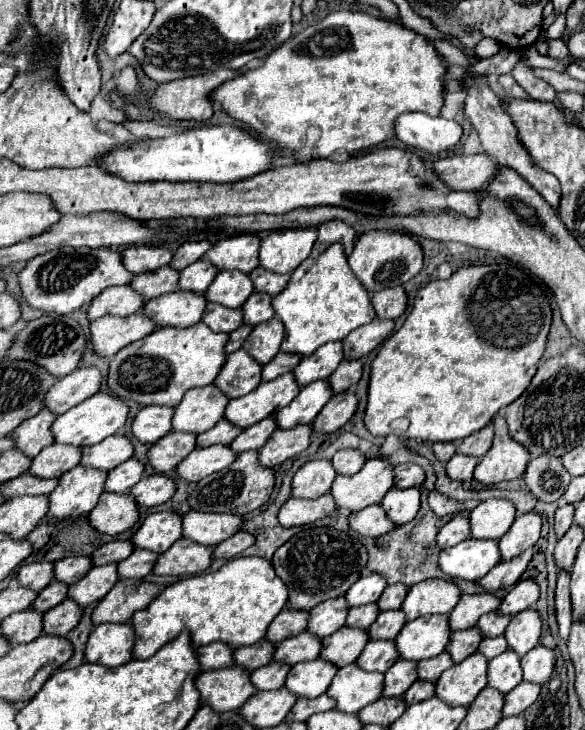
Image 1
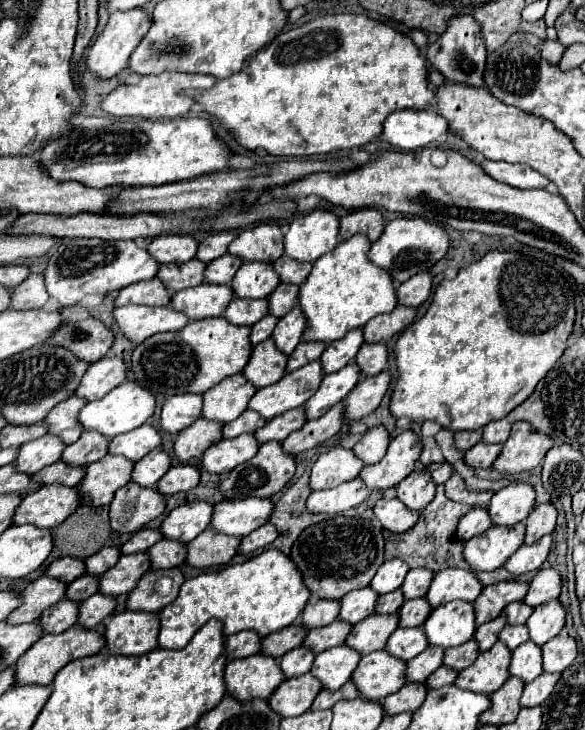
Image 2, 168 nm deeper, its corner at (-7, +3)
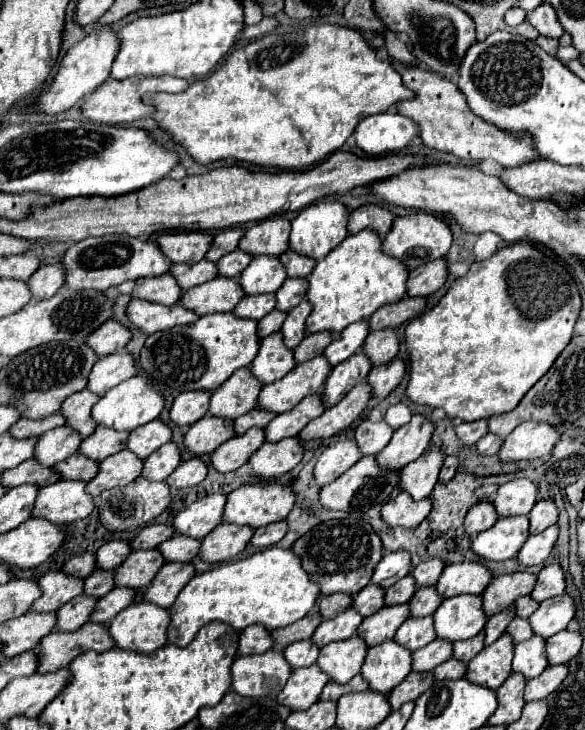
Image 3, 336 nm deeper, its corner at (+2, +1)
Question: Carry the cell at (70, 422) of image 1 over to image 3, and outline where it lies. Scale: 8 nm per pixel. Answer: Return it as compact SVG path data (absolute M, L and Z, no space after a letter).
M132 377L110 389L106 395L102 395L102 399L92 409L92 417L96 423L114 427L116 431L132 431L140 425L158 419L162 409L164 409L164 395L146 377Z

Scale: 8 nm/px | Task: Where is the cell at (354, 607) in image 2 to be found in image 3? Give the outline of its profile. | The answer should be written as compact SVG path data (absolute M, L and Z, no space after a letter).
M370 583L366 585L360 593L354 595L354 603L352 607L362 615L362 617L368 617L368 615L374 615L376 611L380 611L384 607L384 589Z

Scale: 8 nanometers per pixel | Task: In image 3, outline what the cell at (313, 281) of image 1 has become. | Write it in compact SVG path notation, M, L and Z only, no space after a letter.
M362 229L356 235L348 235L338 247L320 259L308 281L308 301L314 305L314 311L310 313L310 319L306 319L306 333L340 333L348 325L368 319L382 305L406 297L408 267L400 259L382 251L382 239L376 231Z

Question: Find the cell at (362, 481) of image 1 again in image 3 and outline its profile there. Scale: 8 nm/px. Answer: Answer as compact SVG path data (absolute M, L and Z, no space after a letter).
M412 415L412 419L394 431L392 441L378 453L378 463L390 469L402 469L416 461L430 443L434 423L424 415Z

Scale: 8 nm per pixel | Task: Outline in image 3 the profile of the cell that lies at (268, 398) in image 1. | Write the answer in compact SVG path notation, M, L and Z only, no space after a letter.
M324 355L300 363L286 377L282 377L282 381L274 381L262 387L258 407L276 413L286 413L294 409L304 397L318 393L330 371L332 365Z

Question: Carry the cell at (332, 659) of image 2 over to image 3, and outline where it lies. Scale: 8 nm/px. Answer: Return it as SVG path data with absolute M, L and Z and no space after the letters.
M354 635L350 639L322 647L318 665L322 667L324 673L330 675L332 681L346 683L360 673L362 663L366 659L366 651L368 651L366 641L360 635Z

